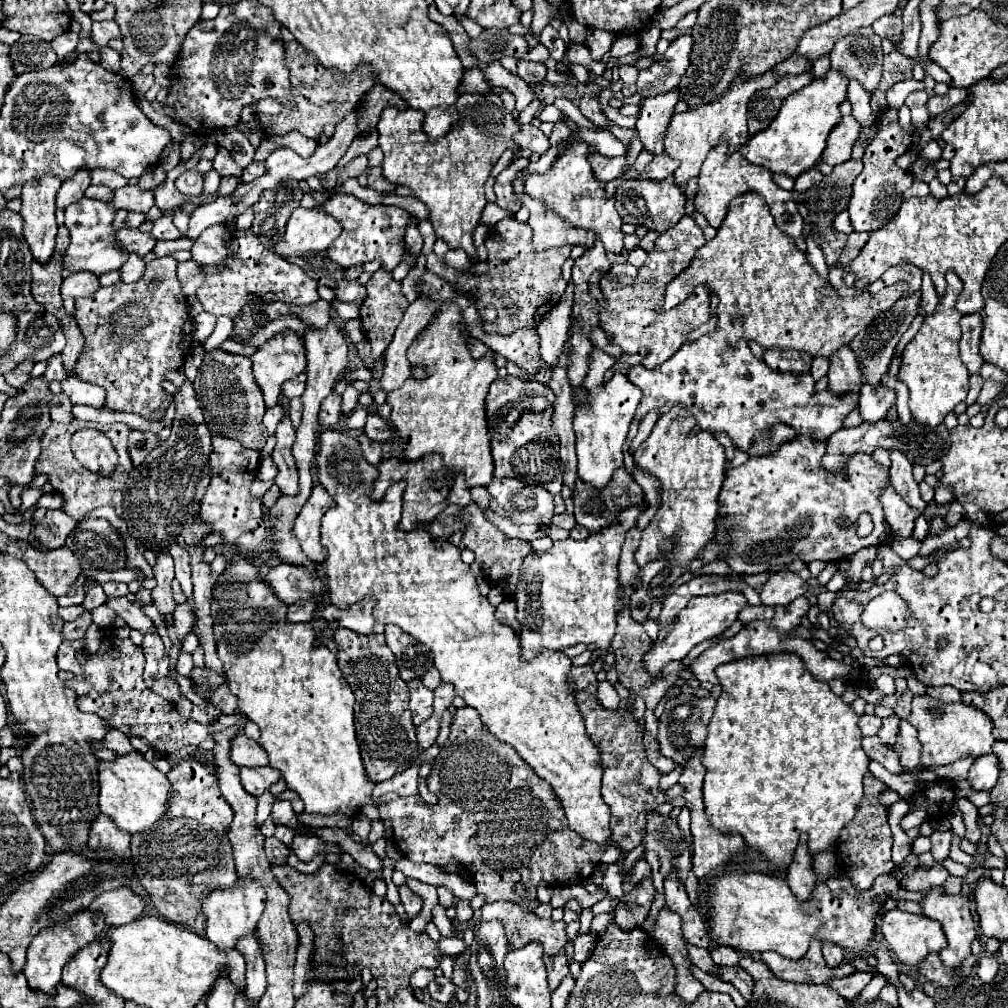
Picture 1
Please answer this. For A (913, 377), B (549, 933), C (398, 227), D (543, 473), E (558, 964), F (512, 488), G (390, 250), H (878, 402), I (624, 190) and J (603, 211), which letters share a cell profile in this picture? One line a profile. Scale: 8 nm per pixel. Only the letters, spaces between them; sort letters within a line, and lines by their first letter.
A
B
C G
D
E
F
H
I
J

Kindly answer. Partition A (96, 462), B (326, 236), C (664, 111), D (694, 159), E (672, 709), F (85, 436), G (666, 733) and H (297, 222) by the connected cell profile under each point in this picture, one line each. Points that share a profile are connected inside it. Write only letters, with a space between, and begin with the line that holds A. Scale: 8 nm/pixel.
A F
B H
C
D
E G

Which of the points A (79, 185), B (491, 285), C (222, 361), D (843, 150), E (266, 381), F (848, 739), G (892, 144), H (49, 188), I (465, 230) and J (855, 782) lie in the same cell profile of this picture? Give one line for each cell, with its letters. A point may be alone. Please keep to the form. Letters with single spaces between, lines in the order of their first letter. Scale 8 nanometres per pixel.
A
B
C
D
E
F J
G
H
I

